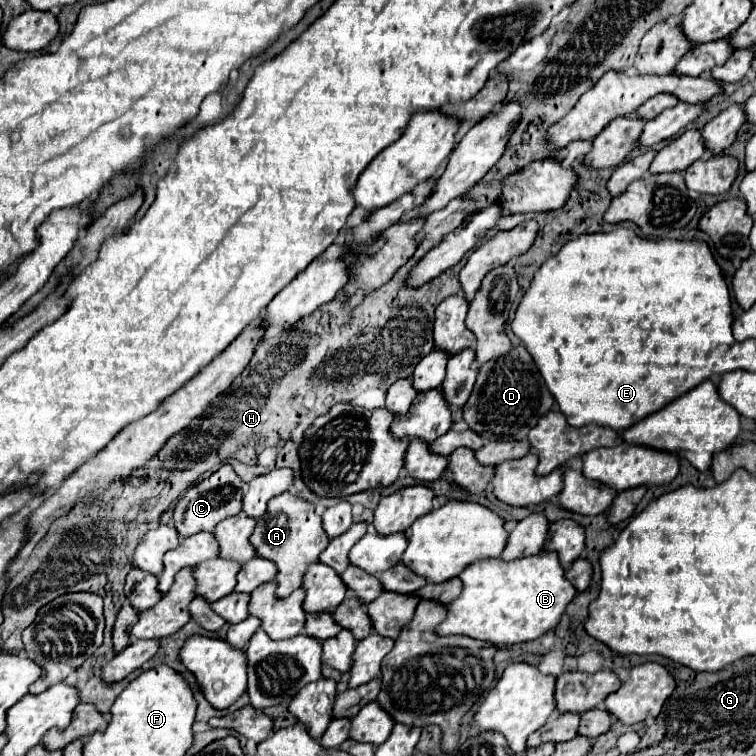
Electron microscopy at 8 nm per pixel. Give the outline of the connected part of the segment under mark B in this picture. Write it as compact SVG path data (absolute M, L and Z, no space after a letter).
M542 551L524 559L502 561L482 559L460 573L464 591L448 605L444 623L436 627L438 635L470 635L494 643L496 647L514 645L538 639L558 625L570 601L576 597L576 587L566 579L566 569L560 565L558 555Z

